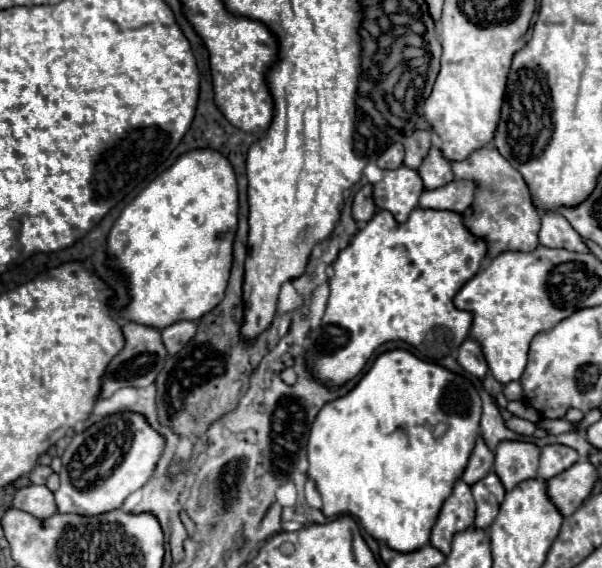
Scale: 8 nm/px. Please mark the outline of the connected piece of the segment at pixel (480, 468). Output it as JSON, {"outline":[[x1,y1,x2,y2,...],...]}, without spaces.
{"outline":[[479,437,477,445,475,445,471,457,469,457,469,465,463,473,463,479,465,479,465,483,473,485,479,479,483,479,491,469,493,469,493,453,485,445,485,441]]}

